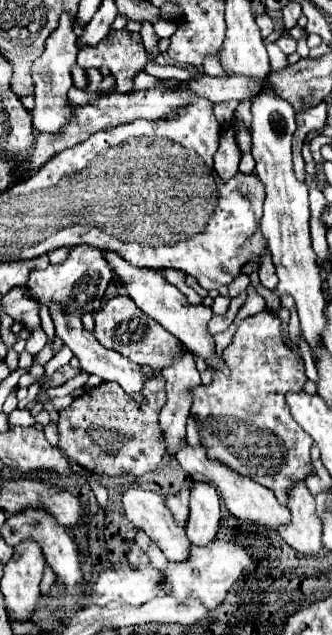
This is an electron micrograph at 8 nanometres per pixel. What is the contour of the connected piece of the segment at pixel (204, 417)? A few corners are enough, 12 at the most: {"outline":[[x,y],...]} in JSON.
{"outline":[[273,311],[241,321],[191,415],[209,457],[281,505],[313,439],[303,361]]}

